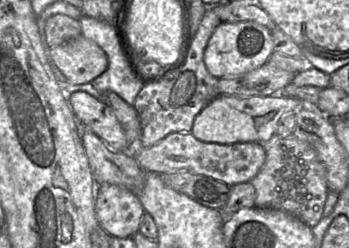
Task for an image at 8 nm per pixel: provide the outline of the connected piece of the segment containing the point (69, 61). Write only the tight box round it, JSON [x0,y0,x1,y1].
[49,35,108,85]

